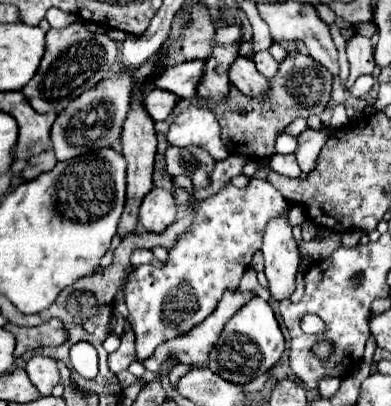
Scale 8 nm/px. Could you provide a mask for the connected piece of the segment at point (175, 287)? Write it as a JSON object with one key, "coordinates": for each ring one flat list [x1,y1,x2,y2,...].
{"coordinates":[[253,178,247,188,225,184,211,198,201,202,191,198,191,206,195,212,193,224,177,238,175,246,167,250,167,264,163,268,135,268,125,286,125,304,129,308,139,360,151,356,157,344,189,332,195,324,203,322,217,308,223,292,239,286,253,254,261,250,269,218,281,216,287,208,287,200,267,180]]}

